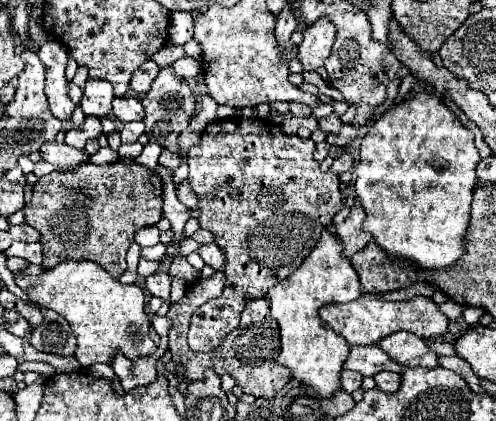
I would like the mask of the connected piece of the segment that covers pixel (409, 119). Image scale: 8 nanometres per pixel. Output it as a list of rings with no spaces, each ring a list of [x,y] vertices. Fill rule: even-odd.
[[[414,94],[412,98],[406,98],[384,112],[362,138],[354,182],[366,212],[362,230],[370,232],[376,244],[392,258],[408,260],[426,270],[452,266],[464,254],[478,162],[480,154],[474,146],[474,134],[460,124],[442,100],[434,100],[430,94]]]

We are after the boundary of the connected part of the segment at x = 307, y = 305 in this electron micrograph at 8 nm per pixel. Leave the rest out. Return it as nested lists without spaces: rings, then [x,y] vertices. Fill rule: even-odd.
[[[324,232],[304,264],[266,294],[270,314],[280,326],[282,352],[278,356],[278,364],[286,366],[292,372],[292,378],[300,384],[316,388],[322,398],[330,398],[342,388],[340,372],[350,354],[350,346],[340,334],[320,320],[318,310],[328,302],[352,302],[360,298],[360,294],[356,270],[350,266],[350,260],[342,256],[340,240],[328,232]]]

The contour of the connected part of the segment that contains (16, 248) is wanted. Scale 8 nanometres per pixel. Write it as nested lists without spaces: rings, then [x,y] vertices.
[[[14,242],[6,252],[6,256],[20,256],[30,264],[42,264],[42,246],[28,242]]]

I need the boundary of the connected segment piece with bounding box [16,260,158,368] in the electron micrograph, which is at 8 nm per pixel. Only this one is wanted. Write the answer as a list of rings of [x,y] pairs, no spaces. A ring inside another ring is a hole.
[[[68,260],[38,276],[22,274],[16,278],[16,284],[34,304],[54,310],[68,320],[78,338],[74,356],[84,368],[94,362],[112,364],[116,350],[122,350],[128,360],[138,360],[154,354],[158,348],[148,336],[150,316],[146,314],[146,296],[142,288],[136,284],[122,286],[96,262]]]

